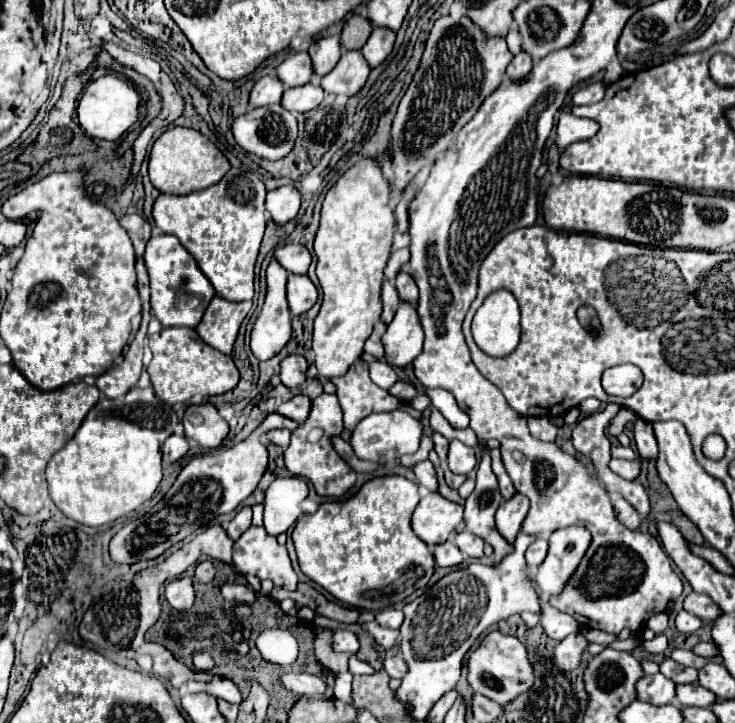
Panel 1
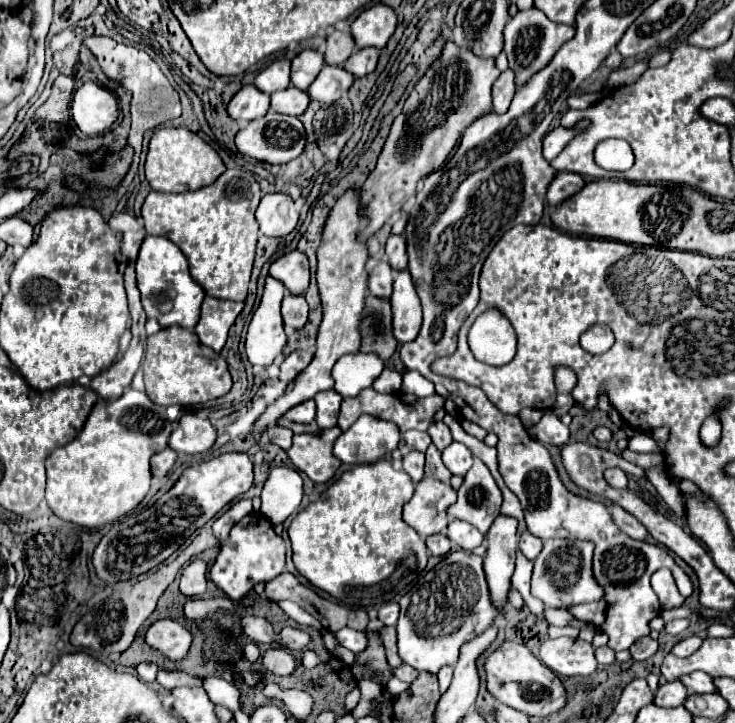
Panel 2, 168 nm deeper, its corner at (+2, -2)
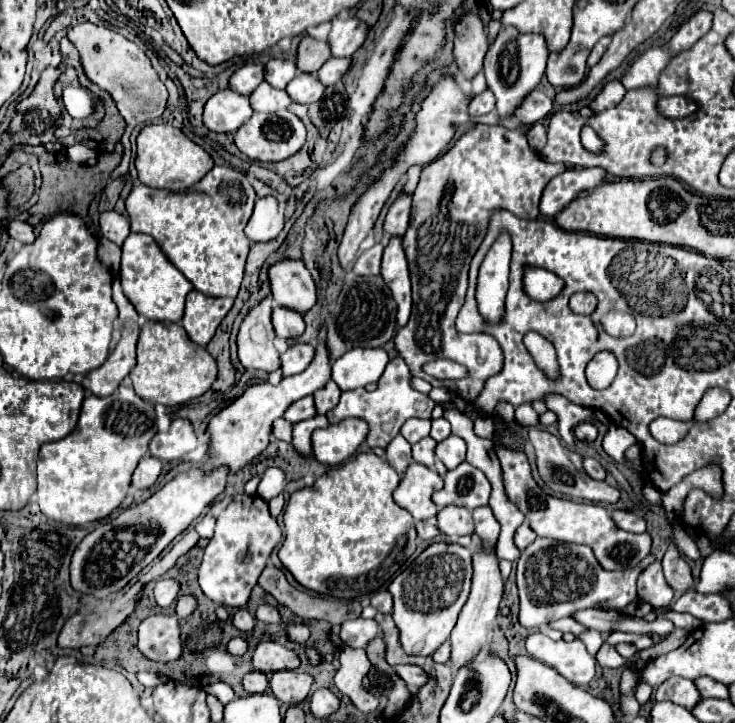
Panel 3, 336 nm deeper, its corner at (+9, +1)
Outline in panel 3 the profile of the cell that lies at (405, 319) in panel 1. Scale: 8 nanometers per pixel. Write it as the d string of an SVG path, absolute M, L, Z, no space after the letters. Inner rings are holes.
M400 236L390 238L384 248L382 278L384 282L388 282L392 296L398 304L398 326L404 326L410 318L412 296L410 296L410 270Z

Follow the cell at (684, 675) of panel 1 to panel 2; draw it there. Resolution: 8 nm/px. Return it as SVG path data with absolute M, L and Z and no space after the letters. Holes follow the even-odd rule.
M703 671L683 675L683 677L679 677L679 681L683 685L687 685L687 689L691 689L693 693L713 693L715 691L715 685L713 685L711 677L707 673L703 673Z

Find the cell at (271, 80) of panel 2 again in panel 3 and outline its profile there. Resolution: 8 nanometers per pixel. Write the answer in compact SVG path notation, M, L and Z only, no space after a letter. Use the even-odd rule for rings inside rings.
M246 64L246 66L238 68L230 76L228 86L230 86L230 90L236 90L238 94L250 96L260 82L264 82L264 66L260 66L260 64Z

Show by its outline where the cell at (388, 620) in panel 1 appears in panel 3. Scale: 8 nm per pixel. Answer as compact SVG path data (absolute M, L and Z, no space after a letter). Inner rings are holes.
M380 590L372 596L372 606L380 612L392 612L392 594L388 590Z

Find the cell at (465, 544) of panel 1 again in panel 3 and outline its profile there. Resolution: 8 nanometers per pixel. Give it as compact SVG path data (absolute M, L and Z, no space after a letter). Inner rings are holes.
M446 506L436 514L438 530L450 538L472 534L474 522L470 510L464 510L462 506Z

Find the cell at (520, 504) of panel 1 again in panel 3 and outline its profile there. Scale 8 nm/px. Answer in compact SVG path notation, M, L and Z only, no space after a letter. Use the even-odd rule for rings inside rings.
M482 544L482 550L478 550L472 558L474 562L474 576L472 576L472 592L468 596L468 602L464 604L464 608L460 610L458 622L452 630L450 642L452 642L452 670L456 672L460 666L468 664L484 646L486 646L486 632L488 632L488 624L496 618L498 614L498 604L502 600L502 590L504 590L504 582L498 570L498 558L494 554L494 550L486 548L486 544Z

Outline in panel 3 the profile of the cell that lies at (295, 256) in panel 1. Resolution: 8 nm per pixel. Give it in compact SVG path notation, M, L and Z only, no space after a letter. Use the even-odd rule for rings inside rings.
M280 260L270 268L272 296L278 306L306 314L316 304L316 284L298 260Z

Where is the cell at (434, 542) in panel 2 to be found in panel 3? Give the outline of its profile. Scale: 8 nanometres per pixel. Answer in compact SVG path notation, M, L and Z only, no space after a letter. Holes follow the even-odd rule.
M424 520L424 522L416 522L416 530L418 530L418 536L422 540L432 540L434 536L440 534L440 530L436 528L434 520Z

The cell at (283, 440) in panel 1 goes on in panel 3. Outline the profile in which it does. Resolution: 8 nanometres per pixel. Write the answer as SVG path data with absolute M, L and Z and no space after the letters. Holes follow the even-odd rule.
M278 418L274 422L274 436L284 440L284 442L292 442L292 424L284 418Z

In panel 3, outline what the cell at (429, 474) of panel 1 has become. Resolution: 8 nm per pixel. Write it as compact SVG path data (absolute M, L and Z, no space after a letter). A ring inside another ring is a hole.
M398 434L388 446L386 446L386 460L390 462L390 466L398 472L398 476L402 476L408 468L408 464L412 462L410 456L410 444Z

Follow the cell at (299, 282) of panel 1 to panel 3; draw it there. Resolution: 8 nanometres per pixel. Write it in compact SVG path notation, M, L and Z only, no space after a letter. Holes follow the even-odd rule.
M282 306L272 310L272 326L276 336L282 340L296 340L304 334L304 320L298 312L286 310Z

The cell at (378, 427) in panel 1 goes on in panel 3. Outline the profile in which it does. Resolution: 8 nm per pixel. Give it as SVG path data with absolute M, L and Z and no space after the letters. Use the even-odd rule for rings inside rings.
M348 418L334 426L312 432L312 456L322 464L346 462L364 444L368 426L360 418Z

